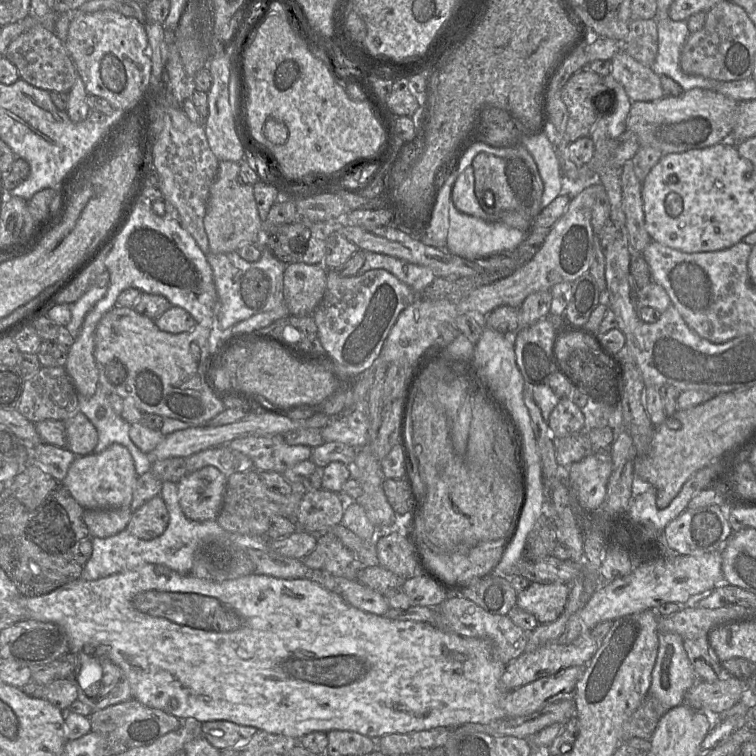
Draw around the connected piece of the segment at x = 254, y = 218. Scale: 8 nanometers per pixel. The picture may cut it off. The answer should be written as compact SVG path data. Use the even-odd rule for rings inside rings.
M220 161L216 178L210 188L204 228L210 251L215 254L237 252L244 245L260 243L264 236L264 222L258 214L253 186L242 183L239 172L239 163Z

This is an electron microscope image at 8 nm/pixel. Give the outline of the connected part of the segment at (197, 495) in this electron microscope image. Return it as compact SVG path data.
M214 466L185 475L178 483L178 499L185 516L193 521L216 520L223 504L227 477Z

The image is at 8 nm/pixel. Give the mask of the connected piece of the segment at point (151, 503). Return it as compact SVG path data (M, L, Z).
M161 495L154 496L135 511L126 530L142 540L152 540L159 537L167 528L169 512Z

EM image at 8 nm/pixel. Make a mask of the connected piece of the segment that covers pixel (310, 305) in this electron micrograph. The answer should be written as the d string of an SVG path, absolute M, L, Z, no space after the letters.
M290 263L284 271L284 303L291 315L311 315L322 301L327 285L323 265Z

